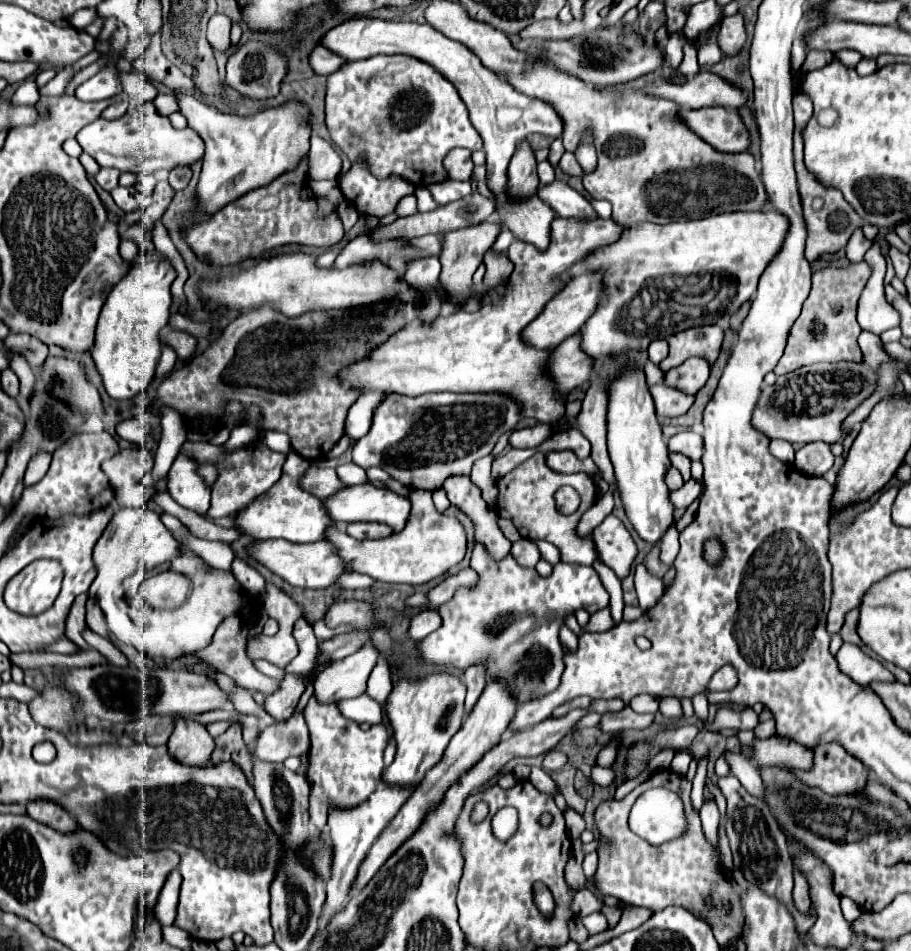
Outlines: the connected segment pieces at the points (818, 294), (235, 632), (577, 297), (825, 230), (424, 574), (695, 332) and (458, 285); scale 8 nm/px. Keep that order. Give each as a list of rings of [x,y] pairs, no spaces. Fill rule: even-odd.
[[[865,262],[849,264],[845,268],[825,266],[813,272],[813,288],[807,296],[801,316],[795,320],[793,328],[787,336],[787,346],[781,356],[781,362],[775,366],[775,374],[787,374],[795,368],[815,364],[815,362],[839,362],[839,360],[851,360],[851,362],[863,362],[861,348],[857,344],[857,338],[861,334],[861,326],[857,324],[857,300],[865,288],[865,282],[869,278],[871,268]],[[813,326],[819,326],[819,334],[811,330]]]
[[[239,616],[225,618],[213,636],[213,642],[197,656],[251,692],[265,692],[269,686],[269,678],[261,674],[247,656],[247,624]]]
[[[585,272],[583,276],[577,276],[569,284],[565,284],[561,288],[561,292],[557,292],[543,306],[543,312],[539,312],[539,316],[523,328],[523,332],[521,332],[523,342],[527,342],[529,346],[539,346],[539,348],[551,350],[551,348],[559,346],[565,338],[577,334],[579,328],[585,324],[587,316],[591,316],[591,312],[597,308],[597,302],[601,298],[601,276],[603,276],[603,272]]]
[[[795,90],[795,98],[793,98],[793,110],[795,110],[795,138],[793,138],[793,158],[795,158],[795,172],[797,172],[797,184],[799,184],[799,194],[801,194],[801,202],[803,202],[803,214],[805,214],[805,222],[807,222],[807,248],[805,248],[805,258],[809,262],[817,260],[821,254],[837,254],[839,250],[845,248],[851,232],[855,228],[861,228],[865,222],[859,220],[859,216],[855,216],[855,210],[851,208],[851,204],[847,204],[847,200],[843,200],[841,192],[835,192],[833,188],[823,188],[821,184],[815,184],[815,176],[811,176],[803,164],[803,138],[799,128],[803,128],[803,124],[811,118],[811,100],[807,100],[807,96],[799,94]]]
[[[411,490],[411,514],[401,532],[395,532],[387,538],[379,540],[355,540],[347,532],[331,526],[325,530],[325,540],[335,546],[337,556],[347,566],[349,572],[367,574],[373,580],[395,582],[395,584],[425,584],[433,578],[443,576],[449,568],[457,566],[457,562],[465,556],[465,530],[463,526],[447,516],[439,514],[433,506],[431,492],[427,490]]]
[[[719,324],[689,328],[667,338],[668,356],[659,364],[663,372],[683,364],[689,356],[703,356],[711,367],[719,355],[724,331]]]
[[[481,222],[469,228],[447,232],[441,240],[441,266],[443,266],[439,278],[441,284],[447,284],[451,292],[459,292],[459,296],[463,296],[463,292],[471,288],[471,276],[477,270],[477,266],[483,262],[483,254],[495,244],[499,232],[501,232],[499,222]]]

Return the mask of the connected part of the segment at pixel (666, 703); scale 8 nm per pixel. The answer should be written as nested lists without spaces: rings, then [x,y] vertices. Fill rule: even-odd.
[[[661,698],[659,700],[659,712],[665,718],[681,718],[681,702],[677,698]]]

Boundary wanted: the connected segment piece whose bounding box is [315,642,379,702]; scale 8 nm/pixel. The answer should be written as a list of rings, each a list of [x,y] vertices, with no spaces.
[[[363,644],[355,654],[333,662],[315,678],[315,696],[319,702],[337,702],[357,698],[367,688],[367,678],[377,664],[379,650],[375,644]]]

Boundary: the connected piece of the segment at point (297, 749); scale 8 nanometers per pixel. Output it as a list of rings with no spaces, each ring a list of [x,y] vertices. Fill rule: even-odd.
[[[291,716],[285,722],[267,726],[255,746],[259,758],[283,762],[289,756],[301,756],[309,748],[309,730],[303,716]]]

